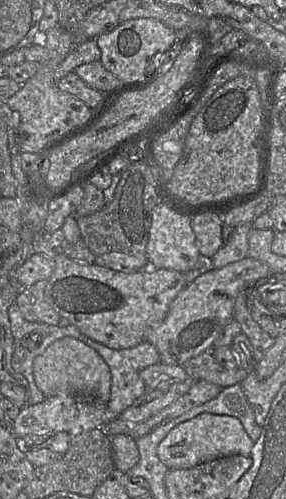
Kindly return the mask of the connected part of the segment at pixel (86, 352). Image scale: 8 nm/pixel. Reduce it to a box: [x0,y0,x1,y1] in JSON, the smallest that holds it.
[33,337,112,403]

